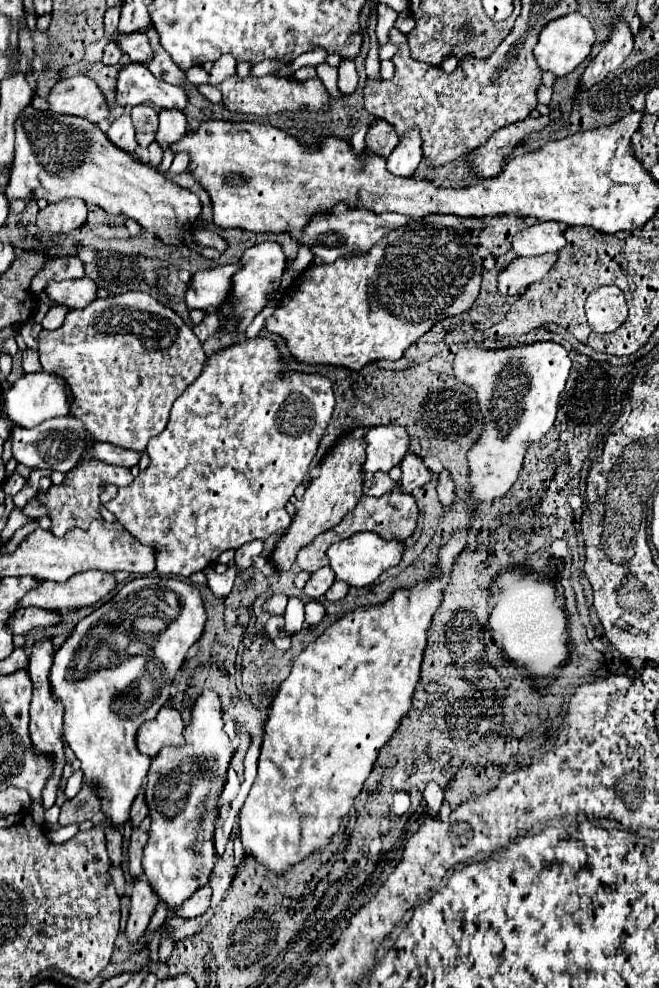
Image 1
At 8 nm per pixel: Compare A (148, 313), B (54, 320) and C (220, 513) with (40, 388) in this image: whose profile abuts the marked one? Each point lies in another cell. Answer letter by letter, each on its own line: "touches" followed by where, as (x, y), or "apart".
A: touches (65, 383)
B: apart
C: apart

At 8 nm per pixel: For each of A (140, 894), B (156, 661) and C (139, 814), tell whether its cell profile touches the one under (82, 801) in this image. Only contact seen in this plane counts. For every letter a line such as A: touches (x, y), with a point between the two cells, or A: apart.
A: apart
B: touches (98, 795)
C: apart

